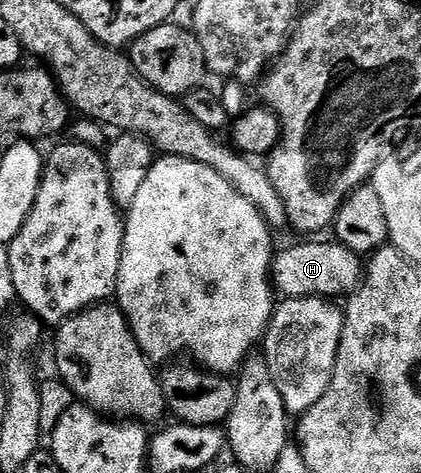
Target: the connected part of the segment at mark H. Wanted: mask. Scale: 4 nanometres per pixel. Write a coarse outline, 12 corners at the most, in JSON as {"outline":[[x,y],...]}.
{"outline":[[303,239],[274,254],[276,294],[339,299],[359,288],[360,254]]}

